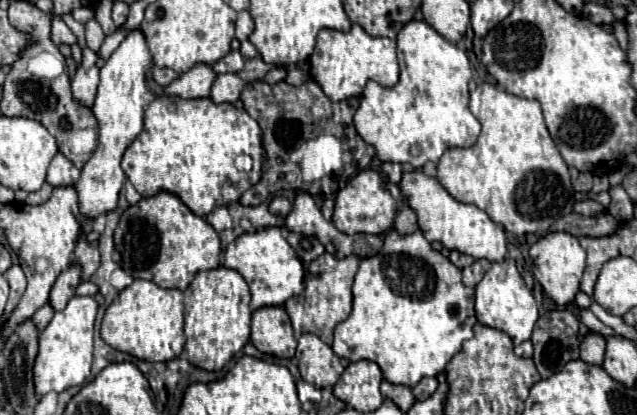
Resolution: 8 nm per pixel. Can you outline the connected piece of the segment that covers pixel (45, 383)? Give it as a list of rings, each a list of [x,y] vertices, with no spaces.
[[[71,297],[65,309],[55,311],[49,325],[39,335],[39,353],[33,363],[35,393],[61,393],[73,385],[81,385],[91,375],[93,363],[93,323],[97,315],[97,303],[93,297]]]

